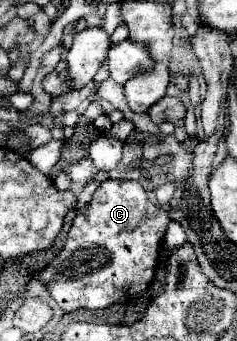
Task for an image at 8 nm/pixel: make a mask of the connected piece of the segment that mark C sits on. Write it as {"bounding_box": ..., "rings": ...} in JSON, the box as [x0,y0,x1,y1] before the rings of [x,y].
{"bounding_box":[31,179,171,311],"rings":[[[107,179],[97,187],[89,205],[77,211],[77,217],[73,219],[73,225],[67,233],[65,247],[55,255],[55,259],[47,267],[35,271],[31,279],[39,279],[63,311],[75,311],[79,307],[105,309],[117,301],[129,301],[141,291],[145,291],[151,283],[159,257],[159,243],[169,221],[171,219],[167,211],[153,205],[147,199],[145,189],[137,181]]]}

